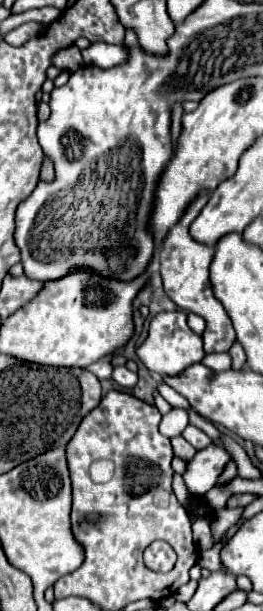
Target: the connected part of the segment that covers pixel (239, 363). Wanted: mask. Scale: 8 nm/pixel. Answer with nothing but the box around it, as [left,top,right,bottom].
[229,343,245,369]

